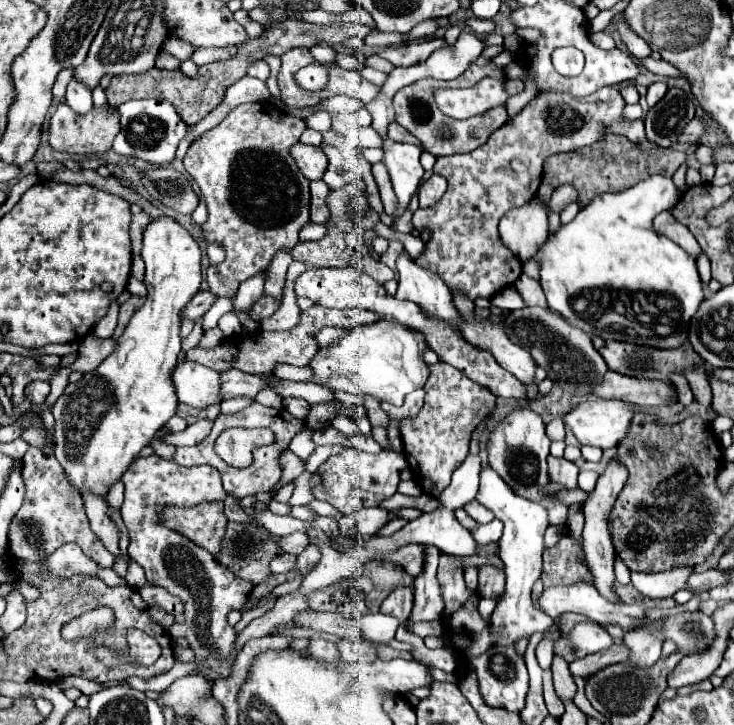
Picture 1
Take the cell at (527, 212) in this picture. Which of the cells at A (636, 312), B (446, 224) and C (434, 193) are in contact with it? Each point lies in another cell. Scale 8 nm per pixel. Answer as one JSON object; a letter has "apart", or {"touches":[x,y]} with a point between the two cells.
{"A":{"touches":[541,246]},"B":{"touches":[501,236]},"C":"apart"}

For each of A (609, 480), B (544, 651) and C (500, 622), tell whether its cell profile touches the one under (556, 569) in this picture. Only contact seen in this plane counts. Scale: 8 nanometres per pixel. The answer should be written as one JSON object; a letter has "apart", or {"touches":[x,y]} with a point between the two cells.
{"A":{"touches":[589,570]},"B":"apart","C":{"touches":[542,563]}}

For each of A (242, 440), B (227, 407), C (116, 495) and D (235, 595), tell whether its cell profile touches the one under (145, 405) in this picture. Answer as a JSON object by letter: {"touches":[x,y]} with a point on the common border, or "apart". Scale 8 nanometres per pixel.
{"A":"apart","B":"apart","C":{"touches":[111,486]},"D":{"touches":[129,468]}}

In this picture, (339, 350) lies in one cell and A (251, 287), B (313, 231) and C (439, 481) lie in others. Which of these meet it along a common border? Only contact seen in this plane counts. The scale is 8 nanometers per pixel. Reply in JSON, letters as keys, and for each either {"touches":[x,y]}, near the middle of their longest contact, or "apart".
{"A":"apart","B":"apart","C":{"touches":[428,375]}}

